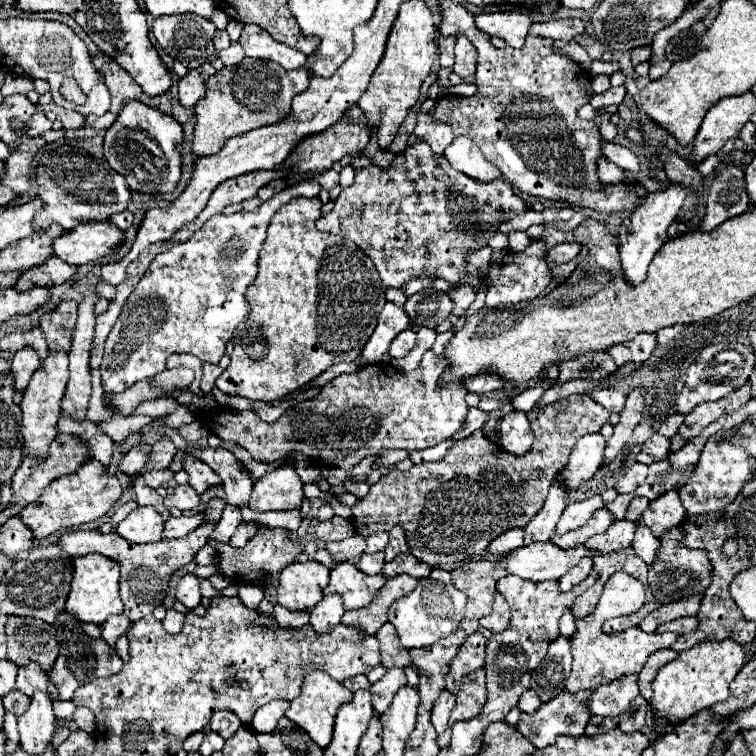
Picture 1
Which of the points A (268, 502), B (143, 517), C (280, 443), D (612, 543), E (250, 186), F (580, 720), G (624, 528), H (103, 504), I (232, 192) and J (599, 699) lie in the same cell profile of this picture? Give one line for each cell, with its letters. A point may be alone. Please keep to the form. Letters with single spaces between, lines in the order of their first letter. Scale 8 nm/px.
A
B
C
D G
E I
F
H
J

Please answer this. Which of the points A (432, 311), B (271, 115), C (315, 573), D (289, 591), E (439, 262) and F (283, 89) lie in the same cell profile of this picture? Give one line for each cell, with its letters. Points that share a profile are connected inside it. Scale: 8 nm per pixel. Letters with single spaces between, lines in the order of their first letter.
A
B F
C D
E

